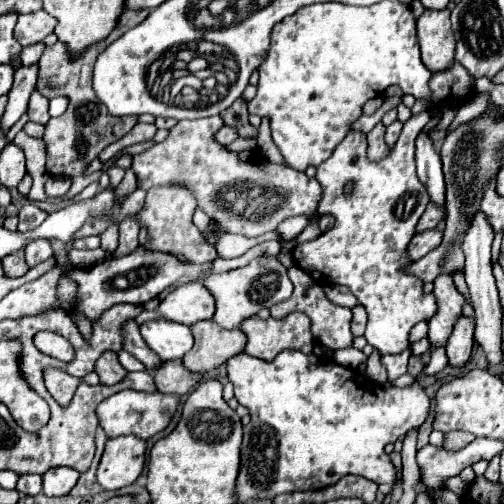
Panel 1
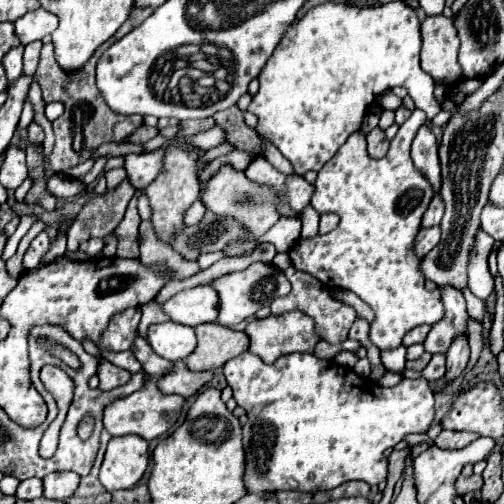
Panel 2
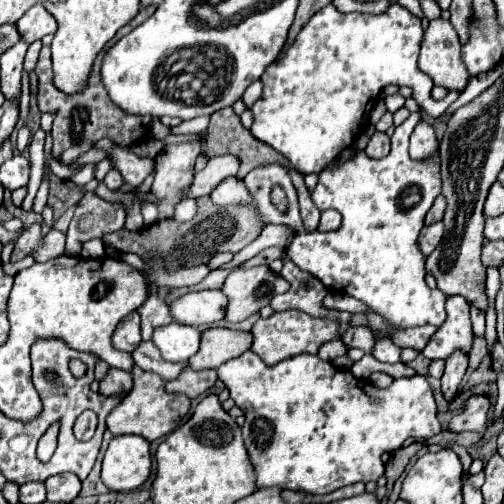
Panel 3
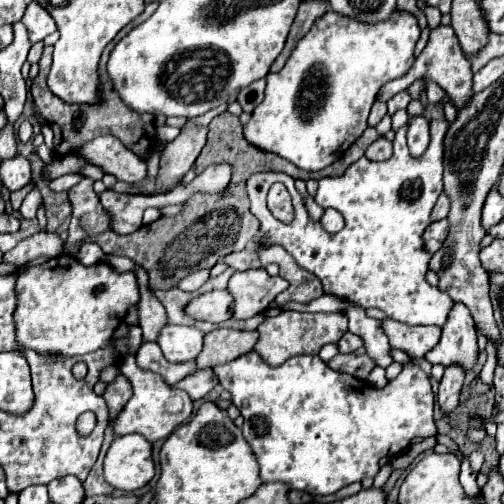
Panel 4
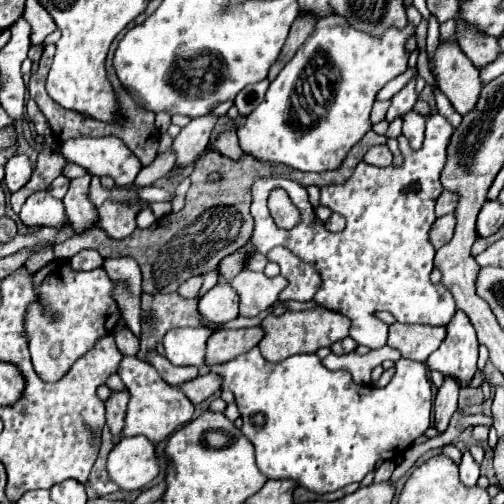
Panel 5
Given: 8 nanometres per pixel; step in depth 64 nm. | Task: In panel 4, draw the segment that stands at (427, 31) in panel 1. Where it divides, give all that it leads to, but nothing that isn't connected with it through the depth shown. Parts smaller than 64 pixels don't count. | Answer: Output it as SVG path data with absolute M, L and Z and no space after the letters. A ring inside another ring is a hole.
M440 24L440 26L436 26L434 30L430 30L428 44L424 46L424 50L420 52L420 56L416 58L416 62L414 62L414 66L410 68L410 72L408 72L406 76L402 76L400 80L388 82L388 84L378 92L378 100L382 100L382 102L390 100L394 94L406 90L414 80L424 78L424 76L430 78L430 80L434 80L434 82L452 98L452 102L454 102L456 108L462 108L462 106L470 100L470 96L472 96L472 70L470 70L470 64L468 64L468 60L466 60L462 48L460 48L460 44L458 44L458 40L456 40L456 34L452 32L450 26Z

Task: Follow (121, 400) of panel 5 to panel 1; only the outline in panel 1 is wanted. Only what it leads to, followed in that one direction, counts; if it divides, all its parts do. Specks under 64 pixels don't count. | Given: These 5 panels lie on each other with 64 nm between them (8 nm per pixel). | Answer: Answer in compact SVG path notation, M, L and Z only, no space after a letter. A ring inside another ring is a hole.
M104 352L98 360L96 360L96 372L100 376L102 384L116 384L126 376L124 366L116 360L118 352Z

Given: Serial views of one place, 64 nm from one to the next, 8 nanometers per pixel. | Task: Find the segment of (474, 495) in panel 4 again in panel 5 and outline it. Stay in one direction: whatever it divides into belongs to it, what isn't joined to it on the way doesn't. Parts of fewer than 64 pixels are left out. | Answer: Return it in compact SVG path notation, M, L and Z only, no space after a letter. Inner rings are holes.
M464 452L462 454L462 462L460 462L460 482L468 488L476 486L476 480L480 476L480 470L478 470L478 464L474 462L474 458L470 456L470 452Z

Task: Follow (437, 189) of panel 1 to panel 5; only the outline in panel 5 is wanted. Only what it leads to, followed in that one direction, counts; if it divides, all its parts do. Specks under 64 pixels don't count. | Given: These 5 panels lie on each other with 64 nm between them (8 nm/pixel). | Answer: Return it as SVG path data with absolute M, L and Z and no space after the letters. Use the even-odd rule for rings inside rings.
M416 112L404 114L402 134L408 138L412 150L420 150L422 148L422 144L424 144L424 130L426 130L426 118L424 116L420 116Z

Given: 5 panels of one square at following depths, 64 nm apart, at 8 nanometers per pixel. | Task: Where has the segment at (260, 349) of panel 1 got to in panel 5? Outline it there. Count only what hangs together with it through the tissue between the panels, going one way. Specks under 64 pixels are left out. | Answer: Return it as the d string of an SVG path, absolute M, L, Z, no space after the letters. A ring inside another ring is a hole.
M314 308L304 312L290 312L286 310L282 316L266 316L262 320L264 338L260 340L258 348L268 362L282 362L292 354L316 354L322 346L332 346L334 342L348 336L350 320L338 312L326 308Z

